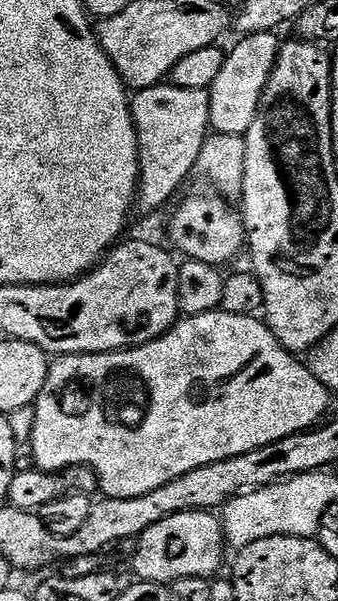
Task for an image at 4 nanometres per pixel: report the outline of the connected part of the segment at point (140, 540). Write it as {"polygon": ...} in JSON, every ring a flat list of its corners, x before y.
{"polygon":[[186,510,149,526,136,539,134,570,141,581,169,584,181,578,209,579,222,566,221,521,204,510]]}

